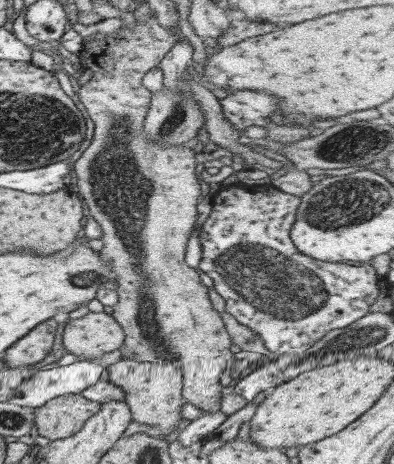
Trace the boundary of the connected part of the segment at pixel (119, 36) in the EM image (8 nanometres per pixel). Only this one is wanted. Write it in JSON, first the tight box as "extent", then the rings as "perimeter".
{"extent":[73,16,234,413],"perimeter":[[[150,16],[143,22],[135,22],[135,25],[131,28],[122,25],[120,26],[120,30],[116,30],[116,32],[112,32],[108,36],[104,36],[100,33],[94,33],[88,36],[88,42],[84,44],[84,50],[78,54],[76,64],[82,68],[81,70],[85,70],[86,68],[91,70],[92,76],[84,85],[80,86],[77,96],[78,100],[80,100],[86,109],[90,120],[93,122],[93,135],[88,148],[86,148],[80,158],[74,162],[73,170],[74,176],[76,177],[76,188],[79,194],[82,195],[84,204],[86,204],[88,211],[90,211],[91,218],[98,223],[98,226],[102,230],[101,239],[103,247],[98,251],[98,254],[100,254],[102,260],[110,264],[110,279],[114,279],[116,283],[114,292],[117,294],[118,301],[111,306],[112,312],[110,312],[110,315],[112,315],[112,318],[120,325],[124,333],[124,340],[119,346],[119,358],[128,358],[128,360],[136,360],[136,362],[150,363],[167,361],[169,364],[178,366],[182,372],[183,385],[181,395],[184,402],[198,407],[200,412],[214,413],[219,410],[219,402],[222,396],[220,391],[222,386],[218,382],[218,378],[220,378],[220,374],[222,374],[226,368],[232,366],[234,357],[232,356],[233,353],[228,349],[231,345],[230,337],[226,329],[224,329],[221,316],[212,308],[207,295],[207,288],[202,285],[197,272],[184,263],[186,242],[198,216],[196,205],[197,202],[199,202],[200,184],[198,184],[198,180],[196,180],[195,166],[198,163],[197,159],[199,157],[195,155],[192,149],[184,148],[182,145],[160,147],[159,145],[148,143],[146,134],[142,132],[142,129],[144,129],[142,128],[142,123],[144,123],[144,117],[146,116],[151,96],[151,93],[146,90],[146,86],[142,86],[142,75],[152,70],[152,68],[159,66],[160,59],[174,46],[178,36],[181,36],[178,26],[164,28],[164,26],[160,26],[160,24],[156,22],[154,16]]]}

